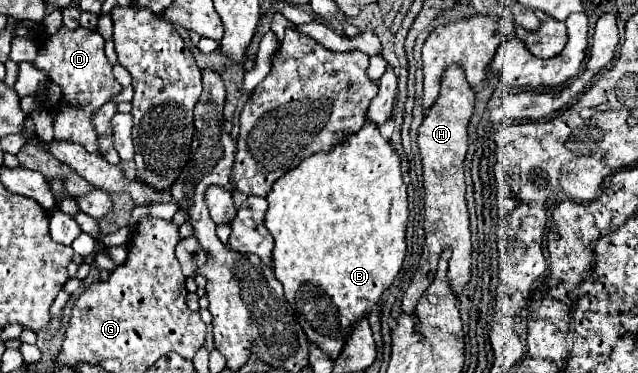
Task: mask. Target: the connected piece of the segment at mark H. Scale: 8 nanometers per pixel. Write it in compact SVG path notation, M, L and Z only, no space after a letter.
M450 66L444 72L440 96L436 98L434 106L428 110L424 122L418 128L418 148L422 156L422 170L424 170L424 252L418 264L418 270L410 282L410 288L404 294L402 310L414 312L418 298L430 286L440 254L446 246L452 248L452 258L448 264L448 280L454 288L464 288L470 280L470 222L468 222L468 208L464 200L466 184L464 184L464 158L468 150L468 120L474 110L474 90L466 82L466 74L460 66Z

